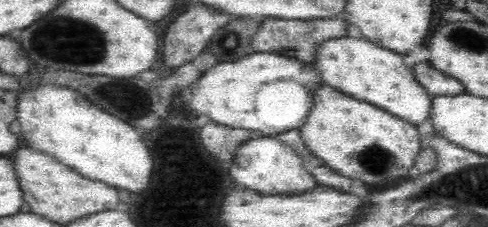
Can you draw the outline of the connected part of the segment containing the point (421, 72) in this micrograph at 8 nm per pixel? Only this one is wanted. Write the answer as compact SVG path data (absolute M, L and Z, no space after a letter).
M427 61L419 62L414 67L416 82L428 93L433 95L461 95L466 93L465 86L454 77L445 75L431 68Z

